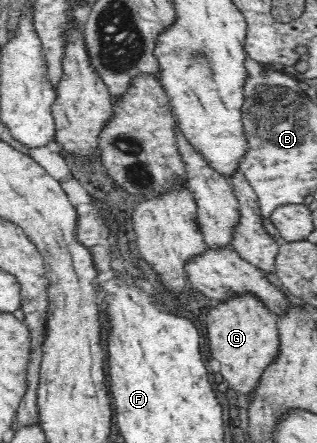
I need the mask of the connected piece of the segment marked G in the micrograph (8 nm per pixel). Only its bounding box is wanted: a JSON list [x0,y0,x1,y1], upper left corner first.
[207,293,279,394]

